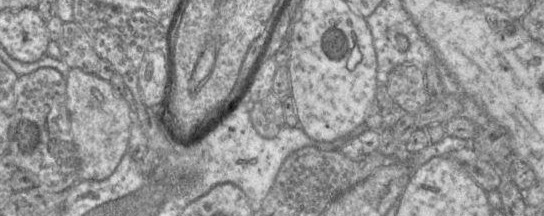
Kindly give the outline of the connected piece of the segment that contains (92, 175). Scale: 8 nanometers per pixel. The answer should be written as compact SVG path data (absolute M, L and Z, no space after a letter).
M70 68L66 78L66 106L71 122L73 143L78 153L80 180L103 181L116 170L128 151L130 107L124 98L117 98L110 81L79 68Z

